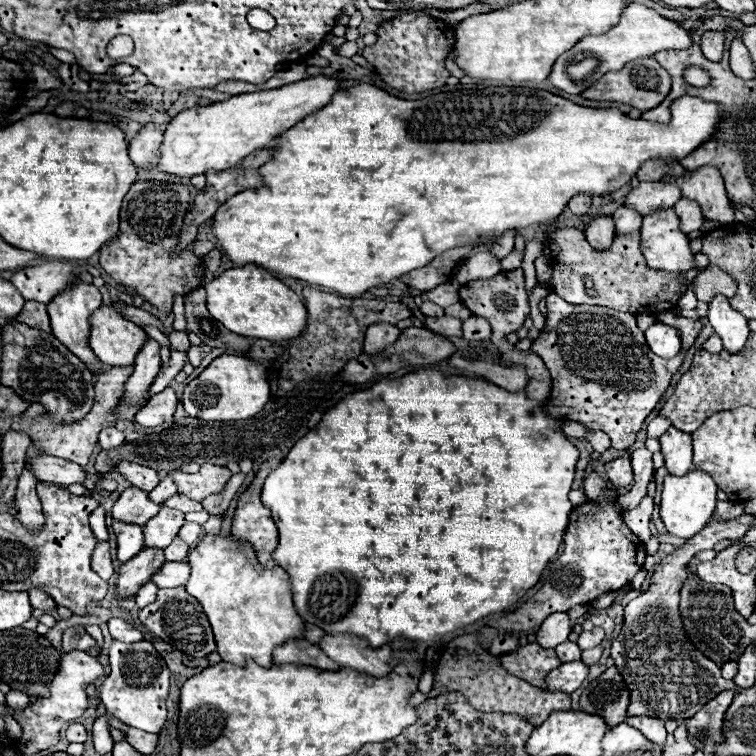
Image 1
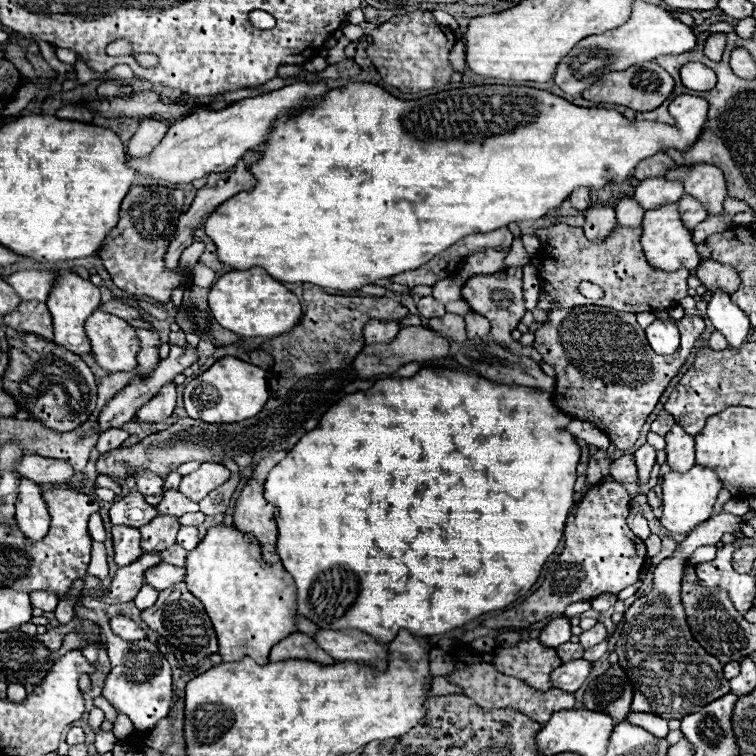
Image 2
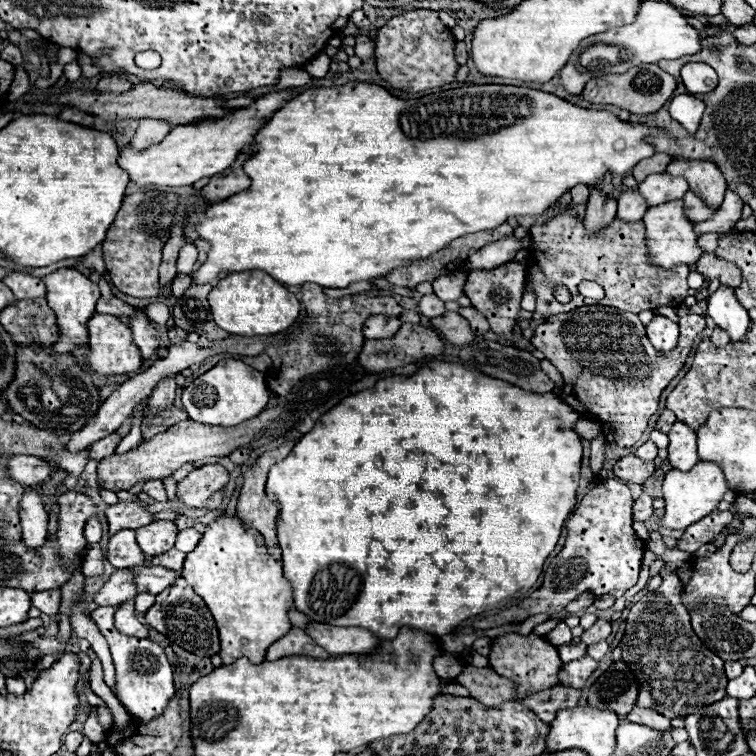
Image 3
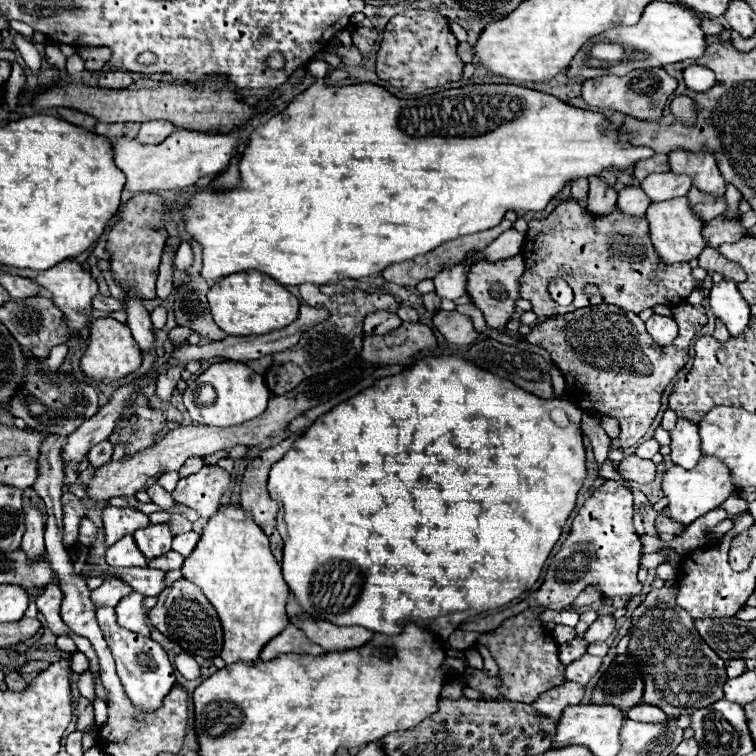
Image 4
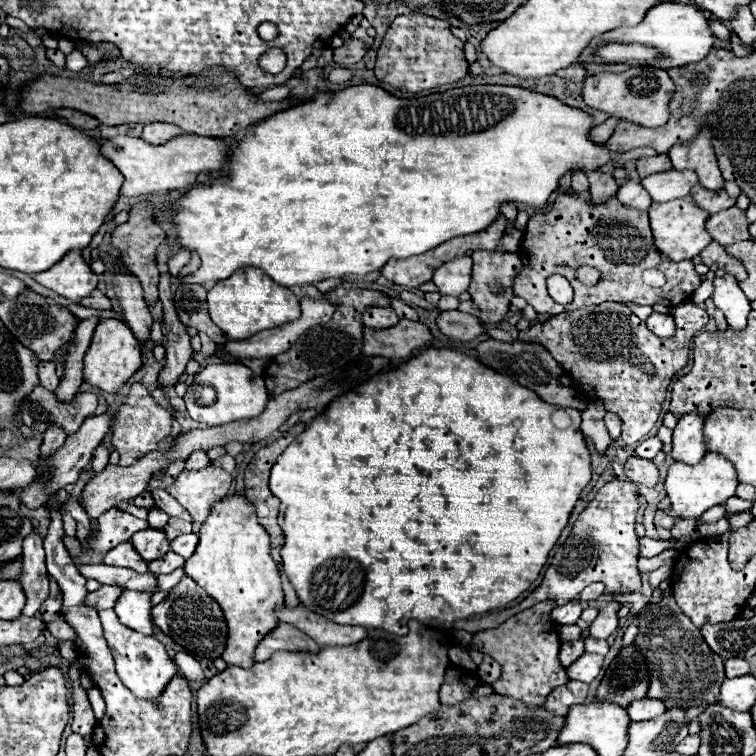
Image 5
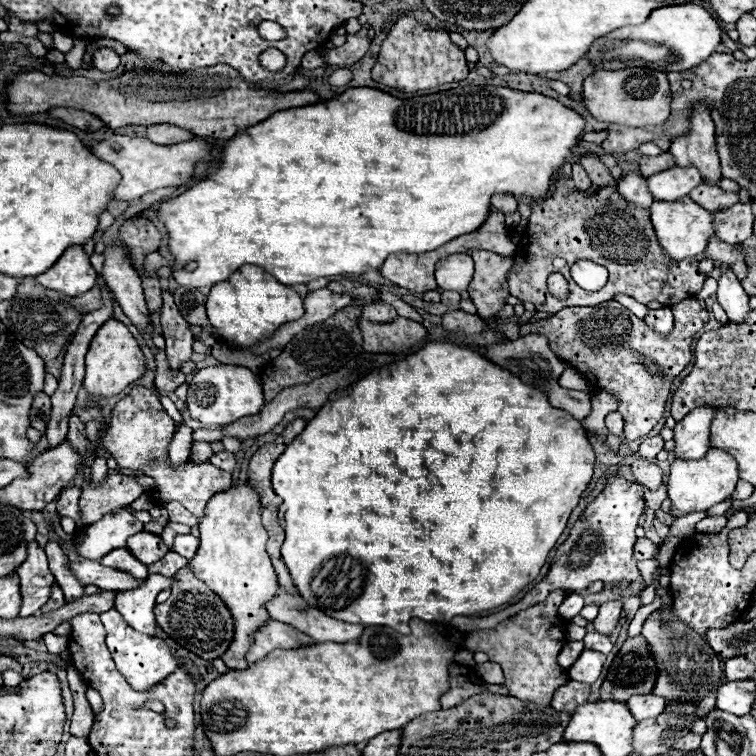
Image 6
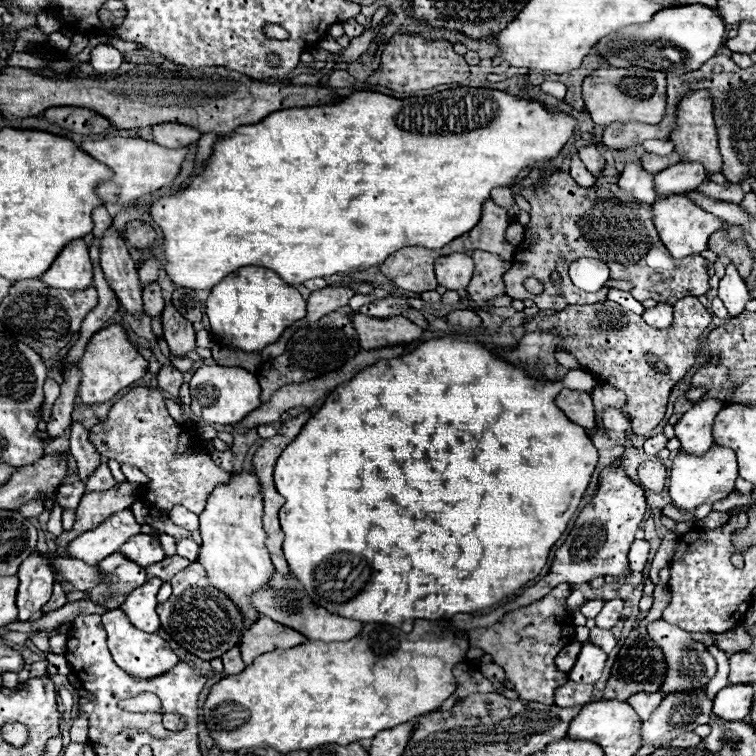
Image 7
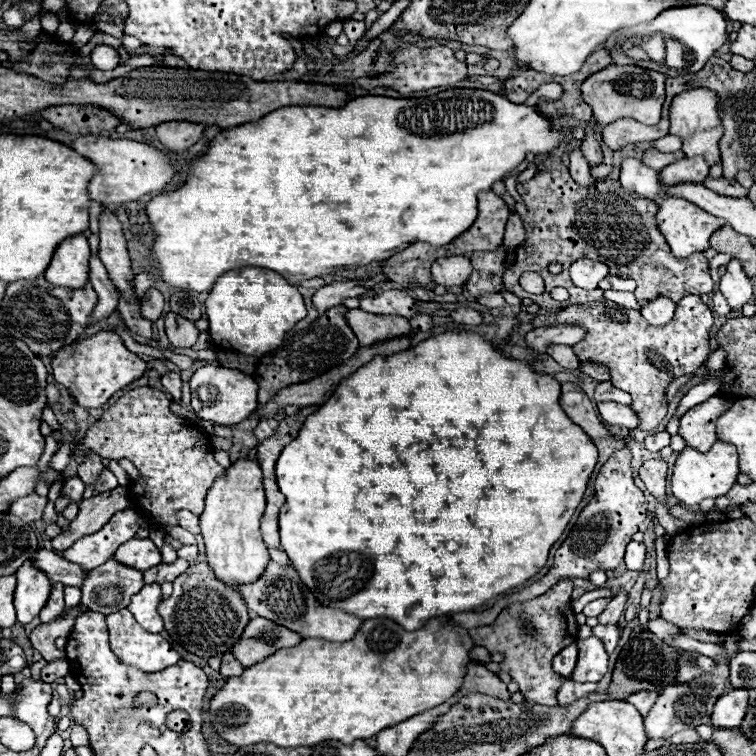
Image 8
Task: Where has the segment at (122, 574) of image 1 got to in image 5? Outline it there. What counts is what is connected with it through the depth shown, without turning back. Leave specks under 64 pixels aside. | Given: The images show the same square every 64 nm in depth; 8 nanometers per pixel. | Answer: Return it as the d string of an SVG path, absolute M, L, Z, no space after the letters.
M100 588L96 592L90 592L86 596L86 606L94 608L94 610L108 610L108 608L114 608L118 596L122 594L122 588Z

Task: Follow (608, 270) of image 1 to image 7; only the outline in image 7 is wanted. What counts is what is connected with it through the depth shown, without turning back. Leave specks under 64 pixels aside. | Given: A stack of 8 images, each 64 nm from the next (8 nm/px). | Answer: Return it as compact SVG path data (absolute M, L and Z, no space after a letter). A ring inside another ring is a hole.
M554 172L536 184L530 184L528 188L520 188L520 194L530 202L530 222L526 224L526 236L524 242L516 246L512 268L504 274L506 294L516 300L534 300L540 310L562 310L558 290L564 292L564 306L566 304L596 304L606 300L606 292L584 292L578 290L570 278L568 278L568 266L578 258L596 258L600 262L606 262L610 268L610 278L616 280L630 280L634 282L634 288L630 290L632 296L638 302L644 302L648 298L656 302L668 302L676 304L684 296L702 296L710 290L710 276L706 270L706 258L690 256L686 260L678 262L676 270L664 270L660 274L670 274L670 284L654 284L652 282L652 268L648 266L648 254L658 248L660 252L666 252L666 246L662 244L654 222L652 222L652 206L642 204L638 200L632 200L630 194L622 192L618 184L612 182L600 182L592 188L580 188L568 172ZM624 226L630 226L624 230ZM622 256L622 258L612 258ZM552 272L560 274L560 282L552 282ZM528 276L536 276L544 284L544 292L534 296L526 292L522 282ZM688 284L688 288L680 290L676 286Z

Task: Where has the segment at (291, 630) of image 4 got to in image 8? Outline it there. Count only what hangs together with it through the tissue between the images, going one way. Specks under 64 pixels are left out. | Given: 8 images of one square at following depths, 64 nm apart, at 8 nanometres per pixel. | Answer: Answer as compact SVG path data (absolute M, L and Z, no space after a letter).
M252 618L246 630L242 632L242 636L230 648L230 652L244 668L250 668L266 660L268 656L276 654L278 650L292 648L300 642L302 642L302 636L298 636L296 632L290 632L288 628L282 628L272 620Z

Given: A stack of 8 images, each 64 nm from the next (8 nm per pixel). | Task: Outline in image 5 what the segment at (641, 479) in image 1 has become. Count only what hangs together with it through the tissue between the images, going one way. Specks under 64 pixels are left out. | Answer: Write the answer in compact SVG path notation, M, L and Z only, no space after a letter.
M653 436L640 442L634 454L646 460L652 460L660 450L662 450L662 440L658 436Z

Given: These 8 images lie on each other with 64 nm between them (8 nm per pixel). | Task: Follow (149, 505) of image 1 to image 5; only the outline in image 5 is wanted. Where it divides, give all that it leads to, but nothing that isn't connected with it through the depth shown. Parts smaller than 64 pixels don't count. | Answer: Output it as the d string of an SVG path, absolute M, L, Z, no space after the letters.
M112 508L110 512L104 512L96 520L96 524L98 524L96 538L86 540L86 550L102 552L102 554L116 548L122 542L128 542L134 532L140 532L140 530L148 528L146 520L134 518L132 514L122 512L118 508Z

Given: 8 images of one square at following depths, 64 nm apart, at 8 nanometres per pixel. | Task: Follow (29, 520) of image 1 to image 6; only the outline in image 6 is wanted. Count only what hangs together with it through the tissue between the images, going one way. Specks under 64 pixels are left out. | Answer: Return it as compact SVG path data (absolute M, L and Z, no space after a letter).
M36 542L28 544L28 558L16 568L16 574L20 576L22 594L20 618L34 616L50 600L50 588L54 584L46 554Z

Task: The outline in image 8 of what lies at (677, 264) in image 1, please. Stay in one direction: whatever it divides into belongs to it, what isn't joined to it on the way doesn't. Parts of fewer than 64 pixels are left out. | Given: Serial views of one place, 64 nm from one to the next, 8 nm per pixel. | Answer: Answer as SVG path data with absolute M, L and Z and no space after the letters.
M682 198L662 200L656 220L676 258L706 252L710 248L710 236L726 224Z

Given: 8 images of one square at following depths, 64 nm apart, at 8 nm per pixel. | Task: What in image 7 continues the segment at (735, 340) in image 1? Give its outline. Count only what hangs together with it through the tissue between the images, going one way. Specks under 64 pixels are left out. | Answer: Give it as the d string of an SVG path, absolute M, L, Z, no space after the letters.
M734 264L726 266L726 274L720 280L718 296L722 298L724 306L728 308L730 318L734 318L734 316L738 316L738 314L744 312L744 306L750 300L750 290L748 290L744 278L738 274L738 270L736 270Z

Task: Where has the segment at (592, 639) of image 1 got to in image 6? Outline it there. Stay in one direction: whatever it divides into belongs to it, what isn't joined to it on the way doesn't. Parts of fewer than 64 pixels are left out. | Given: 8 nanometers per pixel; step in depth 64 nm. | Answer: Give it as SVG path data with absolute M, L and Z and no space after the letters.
M610 600L610 602L602 604L600 612L598 612L596 620L594 620L594 628L600 634L608 636L616 628L616 624L620 620L620 612L622 612L622 602L620 600Z

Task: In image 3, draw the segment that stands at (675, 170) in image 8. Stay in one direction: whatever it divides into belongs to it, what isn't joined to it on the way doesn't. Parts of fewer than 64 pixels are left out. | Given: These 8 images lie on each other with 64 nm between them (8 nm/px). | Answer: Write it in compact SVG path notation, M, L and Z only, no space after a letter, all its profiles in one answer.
M648 176L640 186L640 194L646 198L648 206L658 206L670 200L678 200L688 192L688 182L682 176Z

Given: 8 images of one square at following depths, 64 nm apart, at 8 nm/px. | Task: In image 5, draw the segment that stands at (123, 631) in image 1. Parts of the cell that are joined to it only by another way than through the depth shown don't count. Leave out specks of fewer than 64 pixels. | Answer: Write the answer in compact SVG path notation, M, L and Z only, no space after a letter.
M122 592L122 596L114 606L120 622L136 632L150 636L154 630L152 616L150 616L152 594L154 592Z

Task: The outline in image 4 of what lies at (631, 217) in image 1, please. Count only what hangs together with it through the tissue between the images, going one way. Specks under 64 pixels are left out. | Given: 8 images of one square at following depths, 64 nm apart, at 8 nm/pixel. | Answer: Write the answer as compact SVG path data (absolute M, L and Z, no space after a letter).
M624 186L618 192L618 208L630 216L644 216L650 206L650 198L640 186Z

